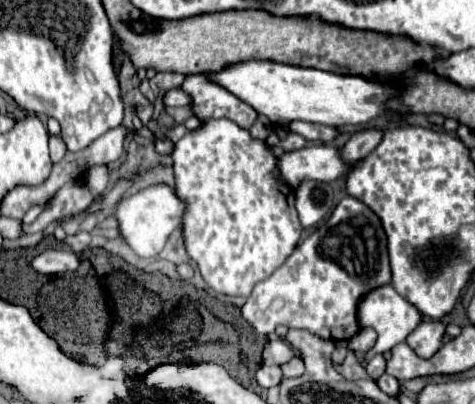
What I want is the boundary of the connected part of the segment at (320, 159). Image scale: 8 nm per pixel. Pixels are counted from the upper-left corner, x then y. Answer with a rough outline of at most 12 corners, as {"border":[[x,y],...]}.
{"border":[[319,144],[281,154],[277,178],[331,182],[347,172],[337,148]]}

